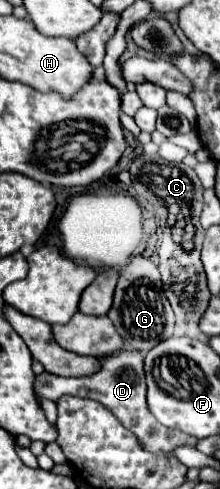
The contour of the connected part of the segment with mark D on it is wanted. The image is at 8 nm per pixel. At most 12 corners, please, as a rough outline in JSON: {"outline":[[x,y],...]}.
{"outline":[[121,350],[87,378],[43,372],[35,394],[91,398],[153,452],[195,446],[149,414],[143,356]]}

